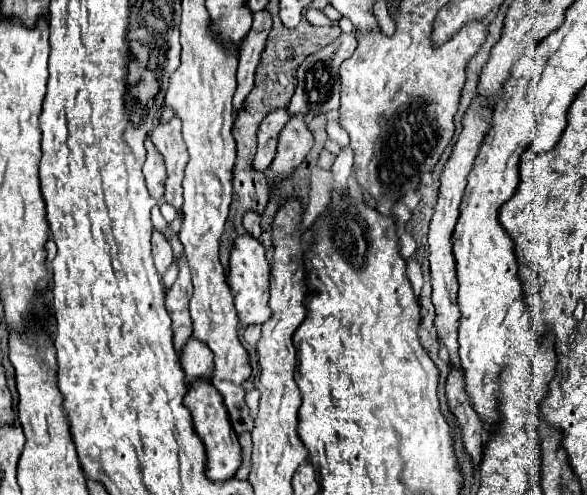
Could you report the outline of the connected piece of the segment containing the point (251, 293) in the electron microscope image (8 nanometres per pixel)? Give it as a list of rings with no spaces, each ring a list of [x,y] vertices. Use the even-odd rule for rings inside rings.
[[[249,233],[235,239],[231,255],[229,255],[229,273],[227,273],[227,285],[235,299],[235,309],[239,315],[239,321],[247,325],[261,325],[271,317],[269,309],[269,261],[265,259],[263,245],[253,239]]]

